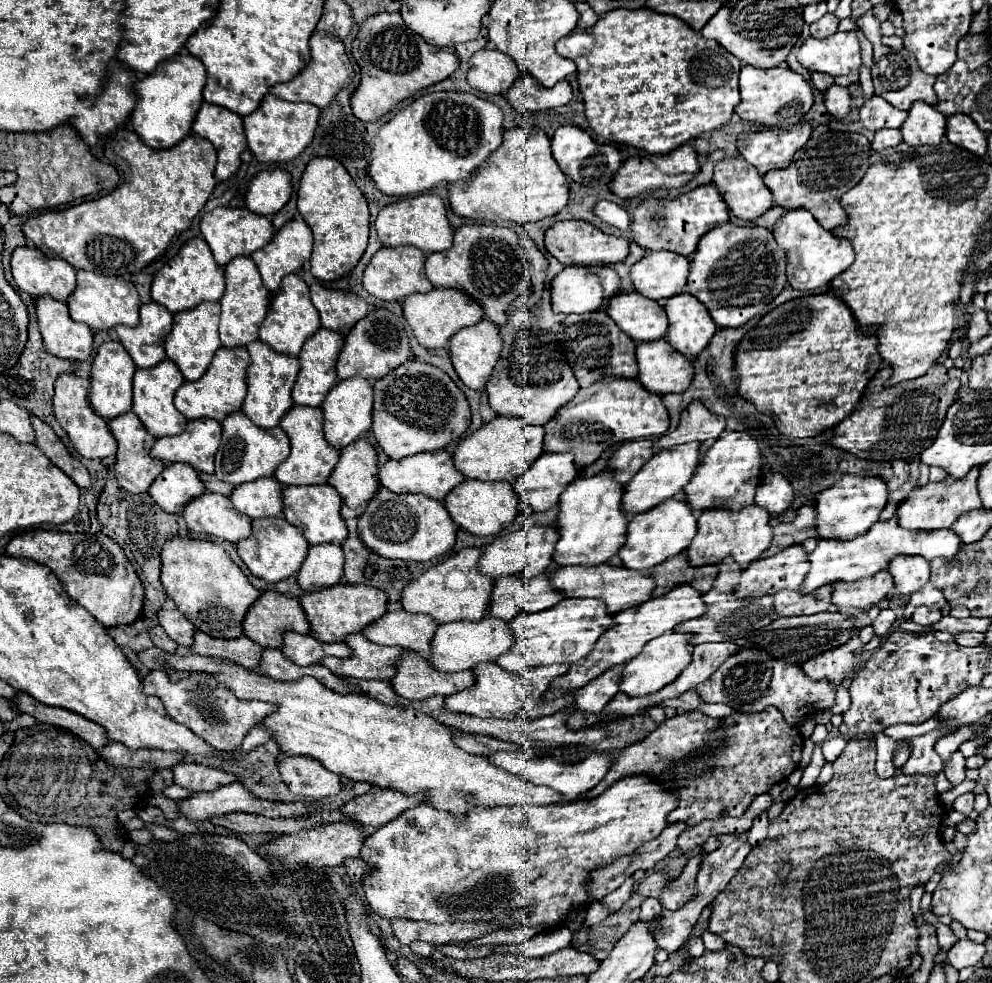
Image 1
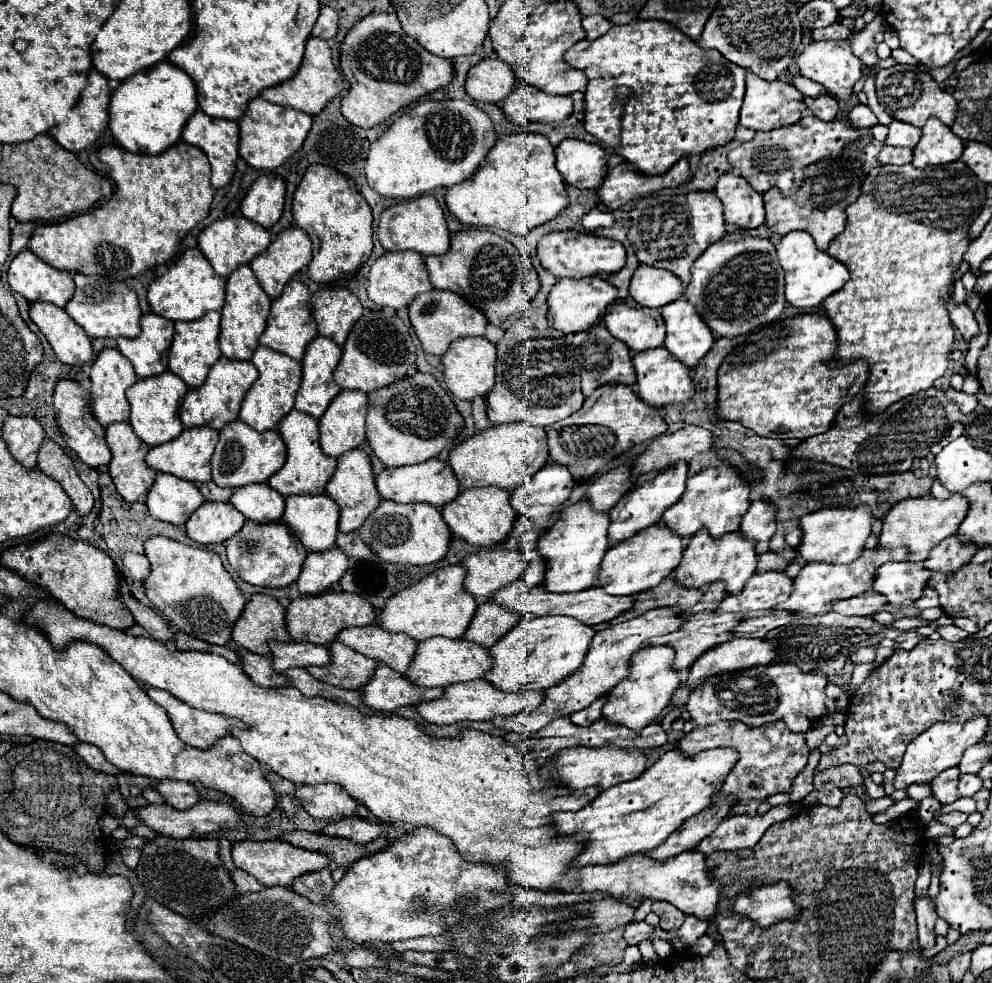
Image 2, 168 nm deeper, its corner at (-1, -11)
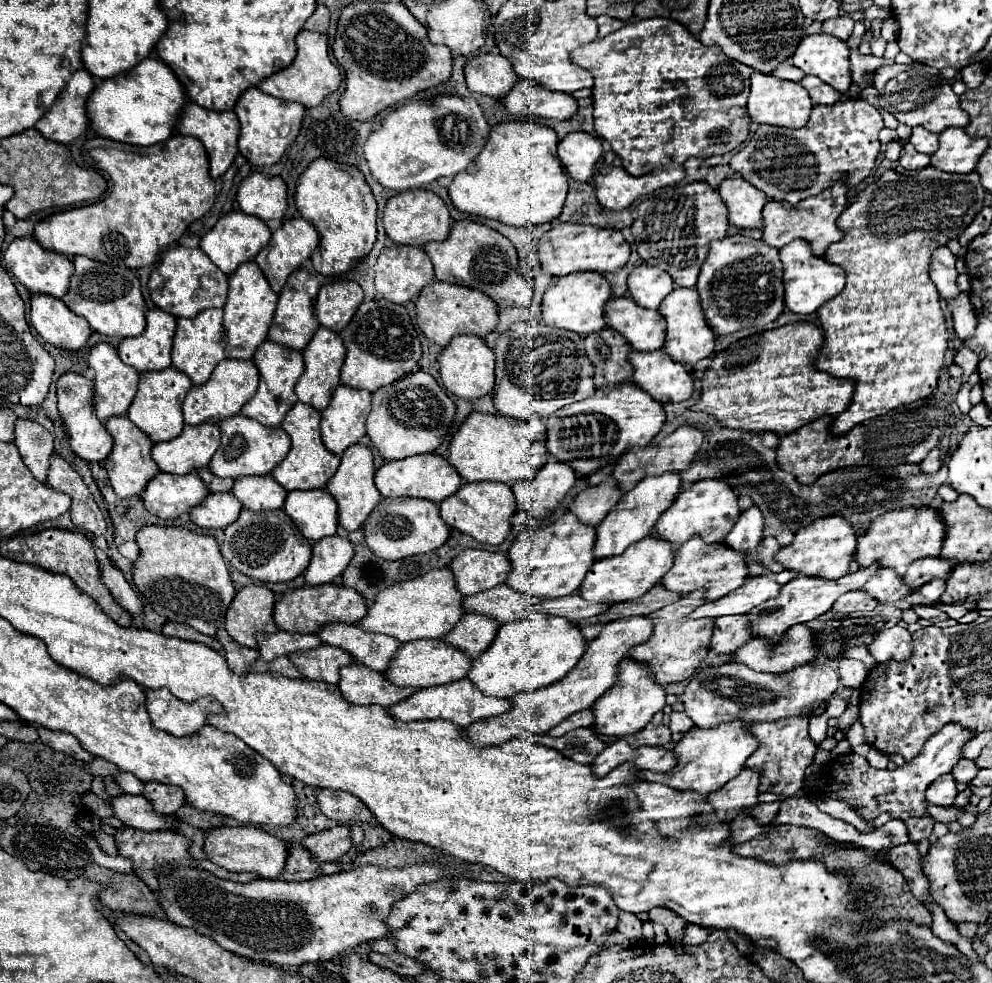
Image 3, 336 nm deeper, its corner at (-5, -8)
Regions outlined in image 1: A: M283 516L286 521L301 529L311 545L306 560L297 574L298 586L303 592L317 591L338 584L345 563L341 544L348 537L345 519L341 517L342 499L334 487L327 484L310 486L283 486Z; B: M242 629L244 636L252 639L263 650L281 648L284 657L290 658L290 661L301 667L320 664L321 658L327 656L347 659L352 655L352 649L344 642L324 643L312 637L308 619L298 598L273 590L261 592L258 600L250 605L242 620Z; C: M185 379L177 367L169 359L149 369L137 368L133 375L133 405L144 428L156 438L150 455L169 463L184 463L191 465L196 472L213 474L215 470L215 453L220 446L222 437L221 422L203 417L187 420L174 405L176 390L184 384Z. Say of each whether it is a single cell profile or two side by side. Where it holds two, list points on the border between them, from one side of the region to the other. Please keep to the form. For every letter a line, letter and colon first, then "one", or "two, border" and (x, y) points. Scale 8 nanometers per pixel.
A: two, border (340, 545), (333, 542), (323, 542), (311, 546)
B: two, border (309, 634), (296, 632), (292, 629), (288, 630), (282, 636), (281, 647)
C: two, border (188, 420), (180, 434), (160, 436), (156, 439)

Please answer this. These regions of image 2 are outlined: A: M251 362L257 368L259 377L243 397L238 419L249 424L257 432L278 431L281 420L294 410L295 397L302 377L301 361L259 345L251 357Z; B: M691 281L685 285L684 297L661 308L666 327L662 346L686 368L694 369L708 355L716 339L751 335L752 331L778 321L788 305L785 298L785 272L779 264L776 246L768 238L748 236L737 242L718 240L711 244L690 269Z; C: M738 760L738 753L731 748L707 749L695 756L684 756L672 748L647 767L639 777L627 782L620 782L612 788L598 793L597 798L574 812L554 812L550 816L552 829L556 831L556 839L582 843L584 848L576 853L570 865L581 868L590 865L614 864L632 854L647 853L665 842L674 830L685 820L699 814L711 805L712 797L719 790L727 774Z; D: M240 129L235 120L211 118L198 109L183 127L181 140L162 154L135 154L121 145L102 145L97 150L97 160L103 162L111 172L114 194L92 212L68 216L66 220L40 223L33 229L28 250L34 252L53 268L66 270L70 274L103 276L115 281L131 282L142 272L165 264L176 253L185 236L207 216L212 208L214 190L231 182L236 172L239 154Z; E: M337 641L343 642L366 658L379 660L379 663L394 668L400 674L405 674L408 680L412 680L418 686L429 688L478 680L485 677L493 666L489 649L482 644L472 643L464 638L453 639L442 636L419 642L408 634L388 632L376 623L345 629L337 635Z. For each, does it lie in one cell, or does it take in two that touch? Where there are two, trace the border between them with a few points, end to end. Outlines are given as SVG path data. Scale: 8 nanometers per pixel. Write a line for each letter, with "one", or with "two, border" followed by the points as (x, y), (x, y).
A: one
B: two, border (685, 296), (700, 317), (716, 338)
C: one
D: two, border (181, 140), (198, 147), (206, 155), (211, 172), (210, 185), (214, 189)
E: two, border (419, 642), (412, 658), (405, 673)

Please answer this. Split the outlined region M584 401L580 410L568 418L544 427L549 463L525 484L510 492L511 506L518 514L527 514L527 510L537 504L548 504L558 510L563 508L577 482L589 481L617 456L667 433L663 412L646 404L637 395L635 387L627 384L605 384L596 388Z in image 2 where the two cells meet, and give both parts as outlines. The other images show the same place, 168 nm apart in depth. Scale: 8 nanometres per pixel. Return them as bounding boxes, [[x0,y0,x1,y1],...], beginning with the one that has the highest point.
[[544,384,668,482],[510,462,576,514]]

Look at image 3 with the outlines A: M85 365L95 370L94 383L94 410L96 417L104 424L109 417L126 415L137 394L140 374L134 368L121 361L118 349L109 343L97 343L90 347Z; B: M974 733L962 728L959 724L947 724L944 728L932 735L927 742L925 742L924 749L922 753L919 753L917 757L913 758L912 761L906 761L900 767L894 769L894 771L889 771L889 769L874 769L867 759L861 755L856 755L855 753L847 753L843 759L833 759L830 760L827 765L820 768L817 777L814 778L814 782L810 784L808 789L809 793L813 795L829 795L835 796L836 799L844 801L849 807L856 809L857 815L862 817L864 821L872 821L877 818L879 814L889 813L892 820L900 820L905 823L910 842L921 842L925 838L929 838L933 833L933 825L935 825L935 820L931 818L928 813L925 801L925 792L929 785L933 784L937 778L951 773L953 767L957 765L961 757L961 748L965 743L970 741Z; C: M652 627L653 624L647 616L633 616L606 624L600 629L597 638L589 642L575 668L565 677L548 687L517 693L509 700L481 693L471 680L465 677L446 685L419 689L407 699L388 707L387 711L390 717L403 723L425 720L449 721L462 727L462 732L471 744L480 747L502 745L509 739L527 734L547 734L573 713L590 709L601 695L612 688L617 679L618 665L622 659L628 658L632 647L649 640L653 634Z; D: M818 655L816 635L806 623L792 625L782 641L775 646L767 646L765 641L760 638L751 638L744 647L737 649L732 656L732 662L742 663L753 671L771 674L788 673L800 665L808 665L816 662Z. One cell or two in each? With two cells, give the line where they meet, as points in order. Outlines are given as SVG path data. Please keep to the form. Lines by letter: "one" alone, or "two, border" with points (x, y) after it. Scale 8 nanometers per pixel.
A: one
B: one
C: two, border (509, 700), (509, 708), (504, 712), (495, 716), (481, 718), (462, 728)
D: one

